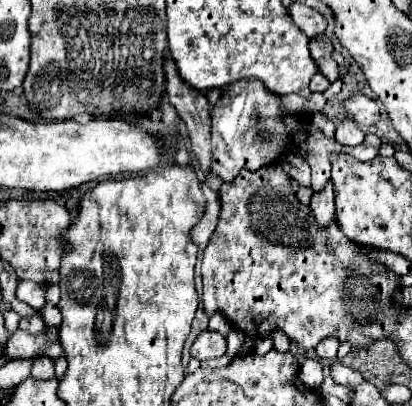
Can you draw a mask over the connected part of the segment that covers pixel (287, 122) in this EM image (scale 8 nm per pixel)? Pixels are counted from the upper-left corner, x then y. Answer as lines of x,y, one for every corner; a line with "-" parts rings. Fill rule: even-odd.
239,80
223,88
223,94
215,106
211,106
211,172
223,182
233,182
241,168
251,172
276,164
285,152
301,156
311,166
313,192
321,192
331,176
331,152
347,152
371,160
379,154
381,140
375,134
367,134
359,146
343,146
335,138
327,138
311,120
299,120
297,114
281,106
281,96
267,90
261,80

